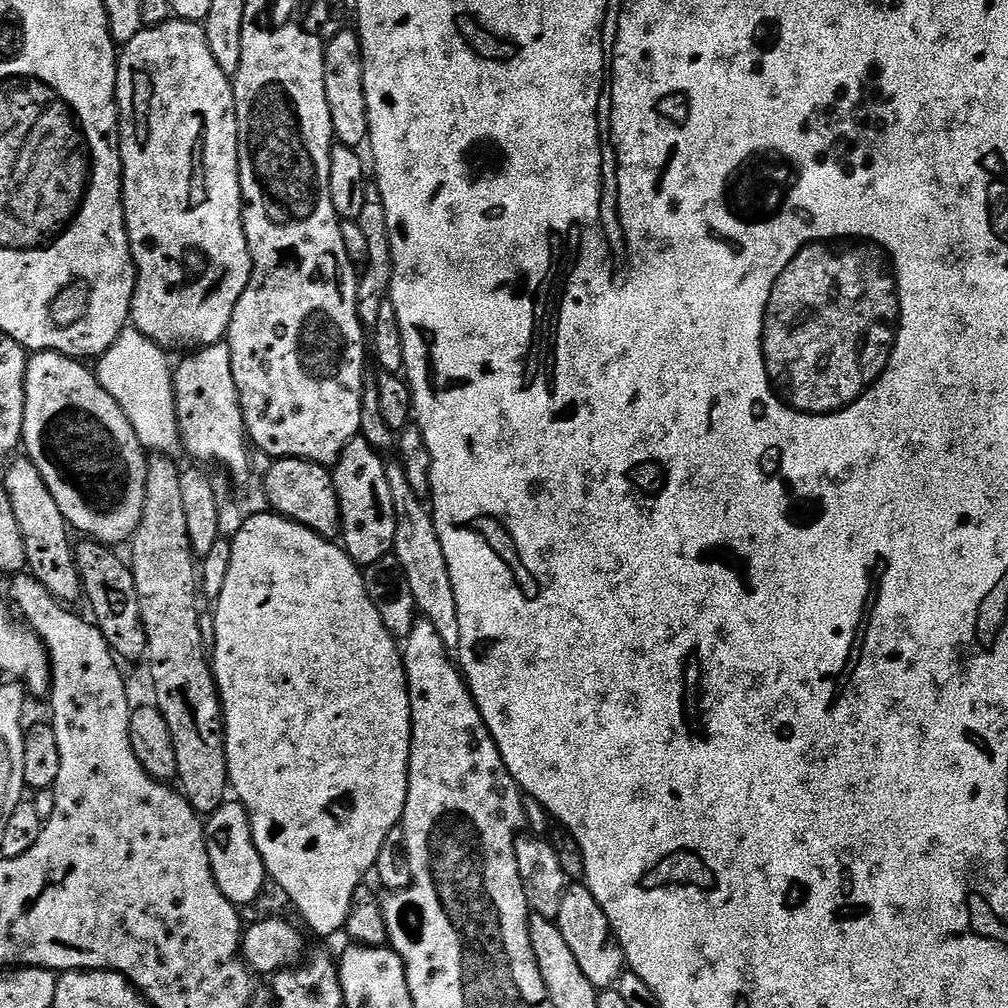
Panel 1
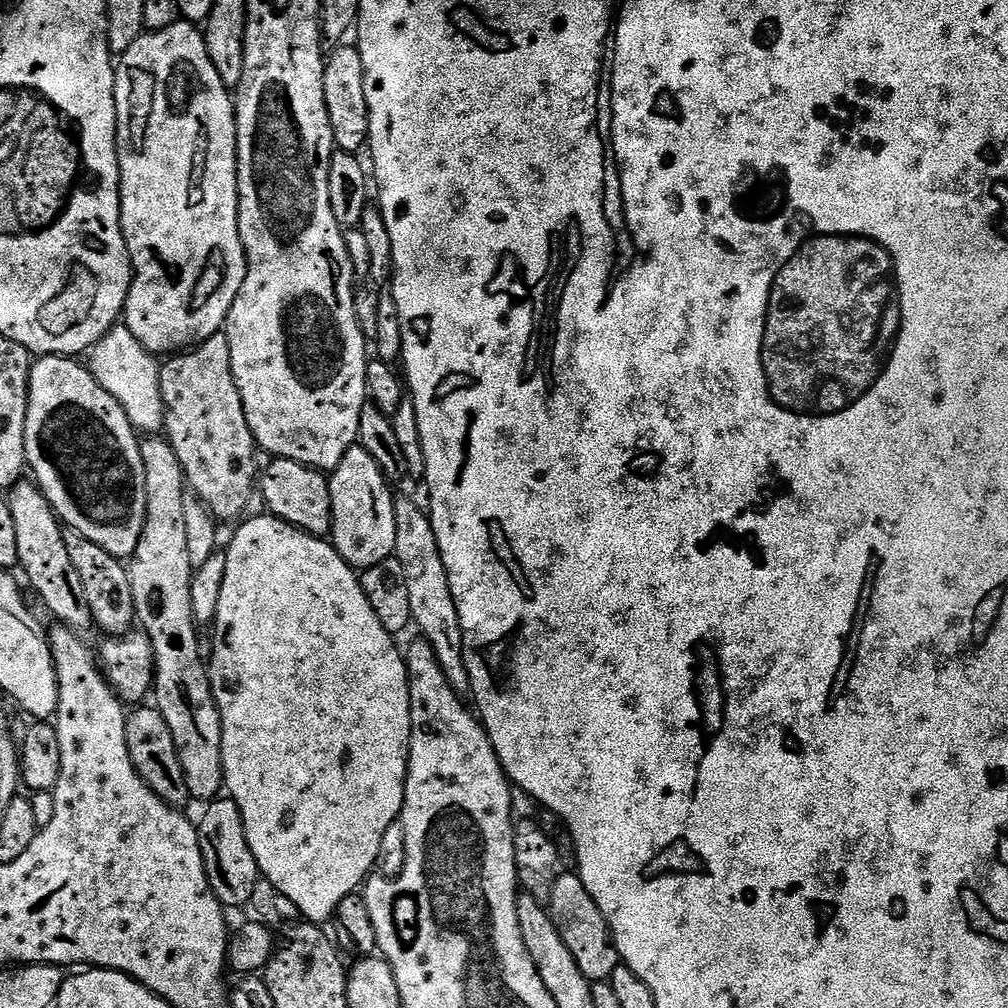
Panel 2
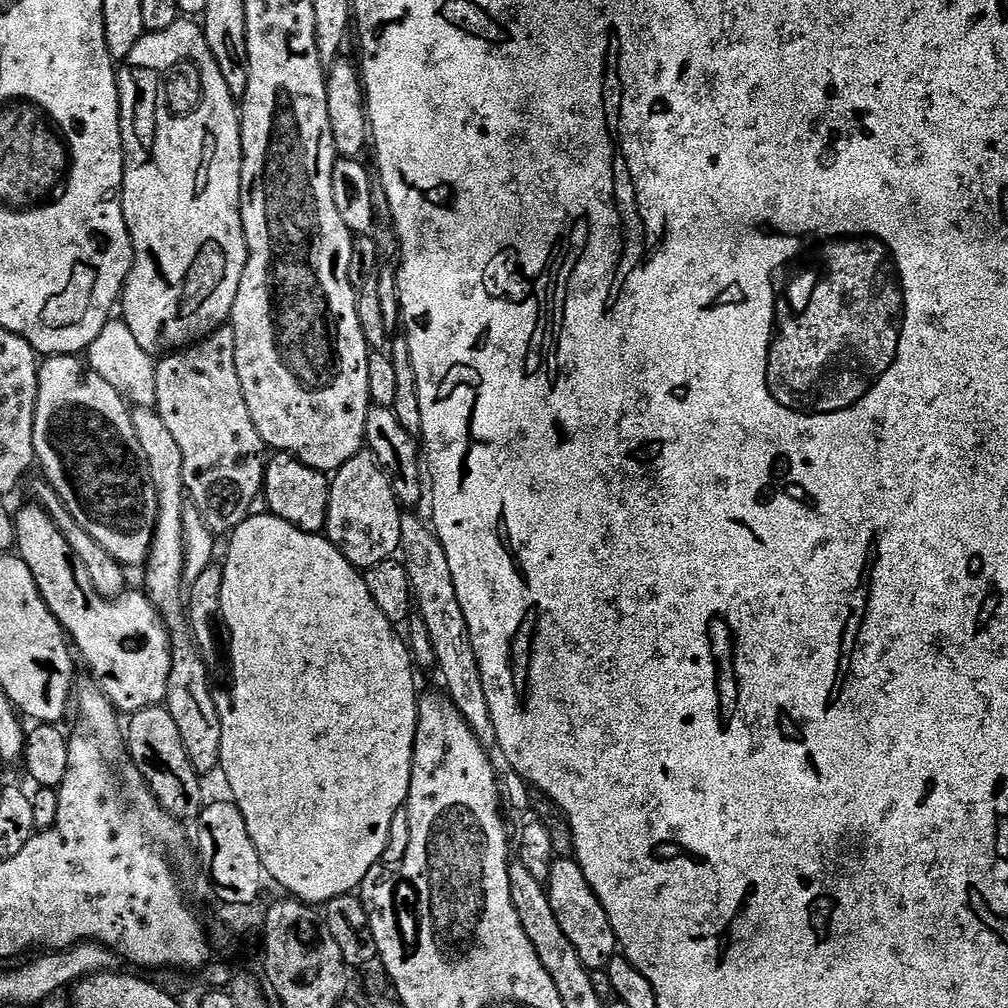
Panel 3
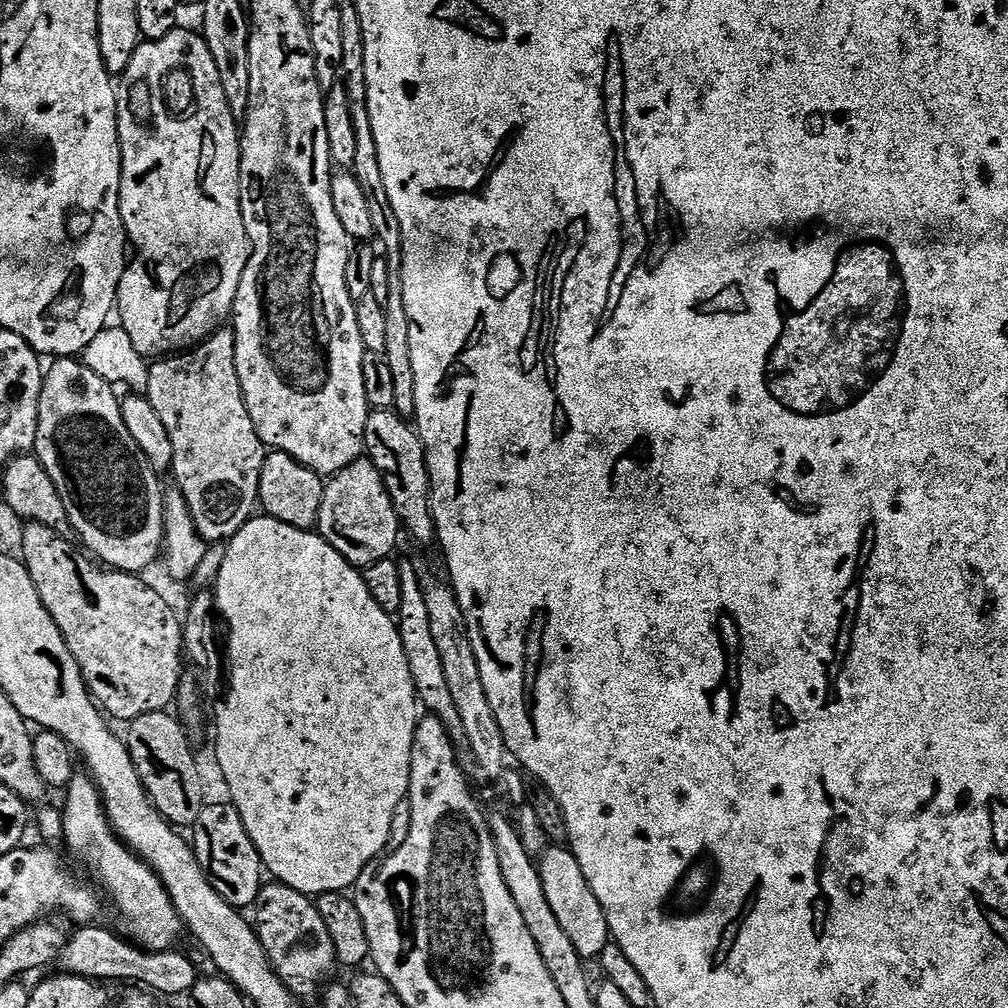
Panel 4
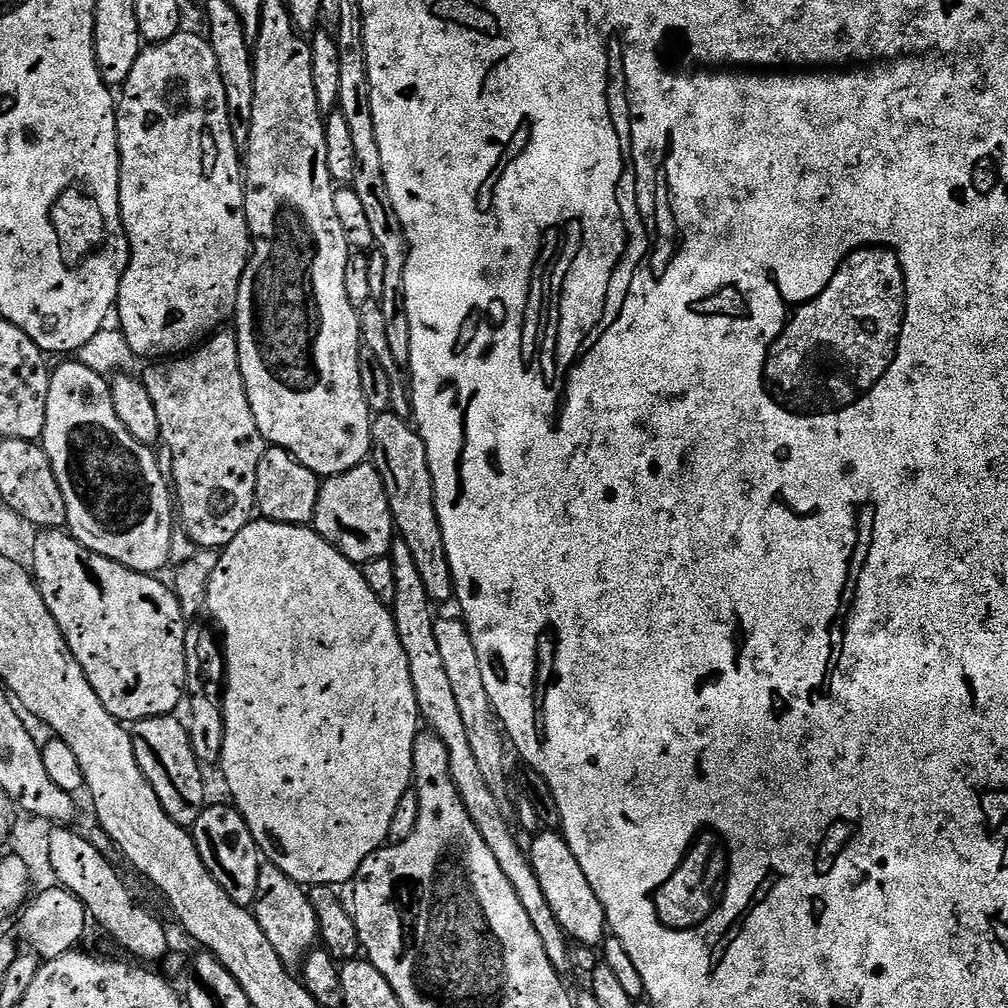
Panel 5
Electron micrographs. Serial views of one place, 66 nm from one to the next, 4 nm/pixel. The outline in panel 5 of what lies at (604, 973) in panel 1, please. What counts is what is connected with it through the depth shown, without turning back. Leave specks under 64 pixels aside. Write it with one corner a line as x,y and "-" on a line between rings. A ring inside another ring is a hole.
544,830
540,834
532,848
530,844
530,859
534,874
538,874
538,882
542,885
542,894
546,894
546,902
550,902
554,918
558,918
558,926
562,926
569,941
577,945
590,948
603,945
609,931
608,919
602,902
598,902
598,894
594,894
594,886
590,886
582,866
578,866
578,858
574,858
574,850
570,850
559,831

